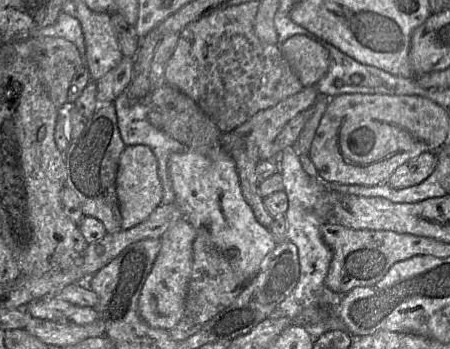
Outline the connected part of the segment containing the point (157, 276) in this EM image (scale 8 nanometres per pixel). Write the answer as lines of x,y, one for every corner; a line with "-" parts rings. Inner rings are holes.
180,219
161,238
161,247
139,298
139,313
151,327
173,329
182,319
193,267
193,242
197,232
185,219

